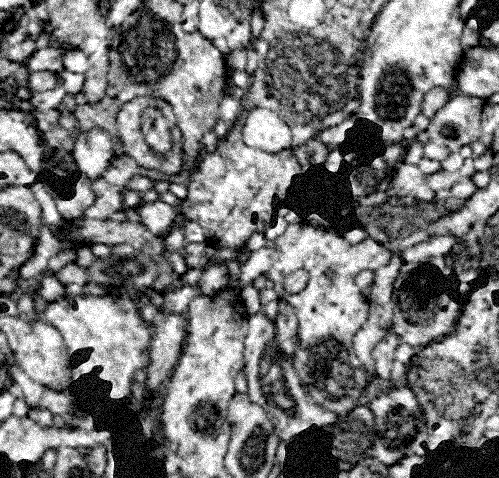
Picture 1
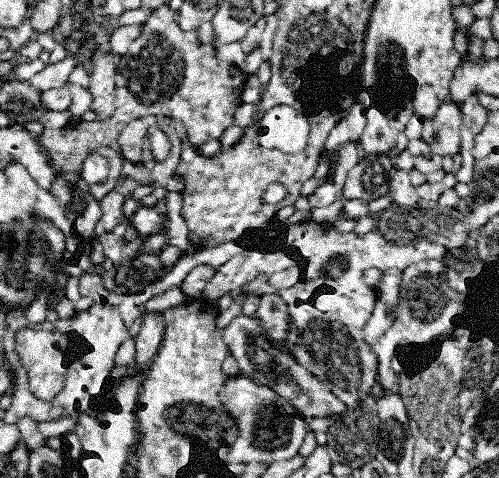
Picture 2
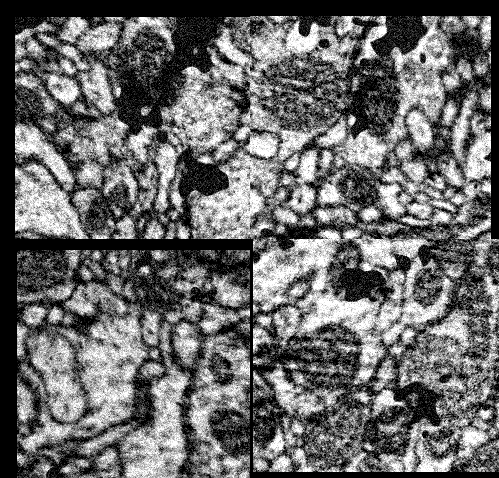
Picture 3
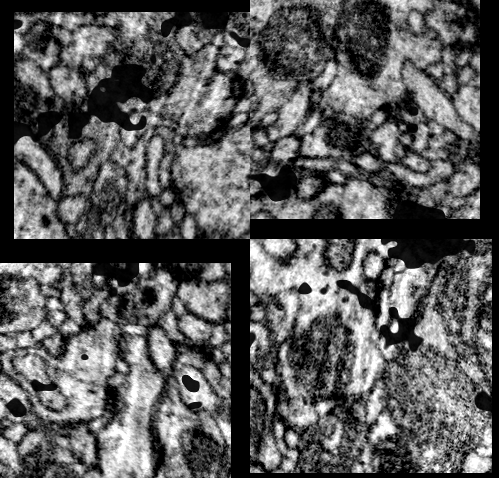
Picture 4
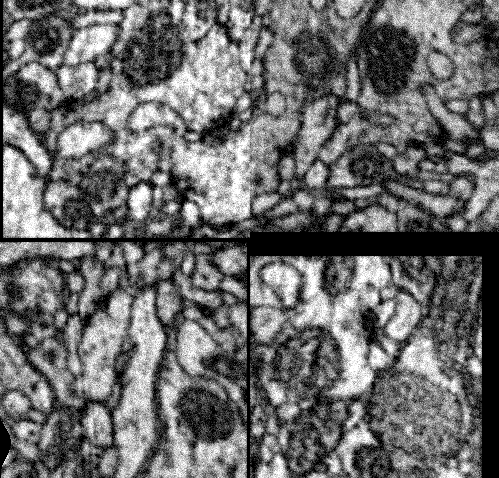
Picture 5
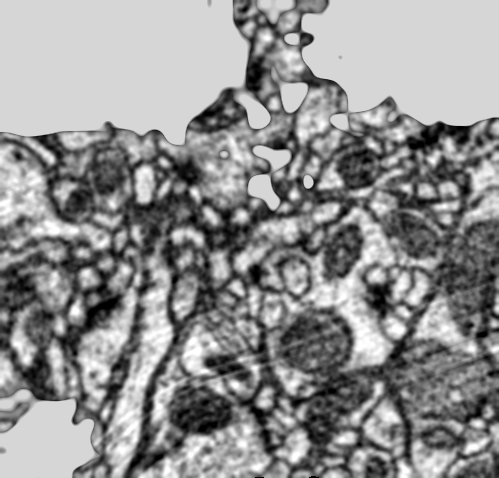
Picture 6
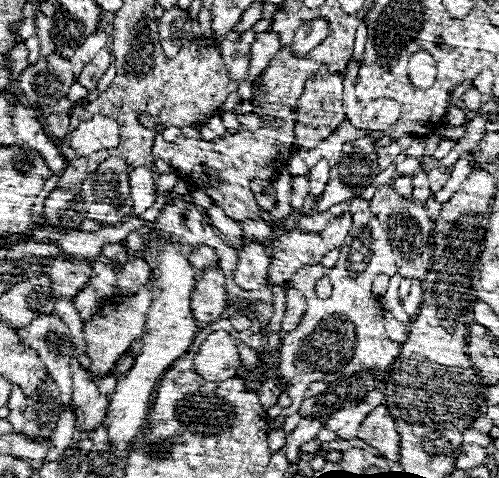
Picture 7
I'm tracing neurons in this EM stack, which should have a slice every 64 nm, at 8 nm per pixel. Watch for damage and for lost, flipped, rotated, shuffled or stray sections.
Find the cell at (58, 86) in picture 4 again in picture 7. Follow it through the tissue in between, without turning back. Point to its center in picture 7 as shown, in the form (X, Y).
(92, 76)

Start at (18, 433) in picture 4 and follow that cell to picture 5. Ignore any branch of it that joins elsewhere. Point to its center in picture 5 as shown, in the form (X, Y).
(30, 432)

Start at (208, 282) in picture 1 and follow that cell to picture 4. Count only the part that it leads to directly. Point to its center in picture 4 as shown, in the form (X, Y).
(208, 302)

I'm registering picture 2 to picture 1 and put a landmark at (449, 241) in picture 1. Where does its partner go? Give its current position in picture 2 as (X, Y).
(448, 246)

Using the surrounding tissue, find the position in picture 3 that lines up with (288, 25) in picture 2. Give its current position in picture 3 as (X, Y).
(266, 64)

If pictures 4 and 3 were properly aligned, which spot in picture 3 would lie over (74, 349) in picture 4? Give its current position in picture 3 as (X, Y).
(102, 334)

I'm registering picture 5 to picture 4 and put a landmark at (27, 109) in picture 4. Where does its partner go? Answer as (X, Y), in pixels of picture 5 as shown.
(24, 102)

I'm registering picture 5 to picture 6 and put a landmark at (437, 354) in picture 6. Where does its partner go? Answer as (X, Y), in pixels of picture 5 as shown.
(415, 388)

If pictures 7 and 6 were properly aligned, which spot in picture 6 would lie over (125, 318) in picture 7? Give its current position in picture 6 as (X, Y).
(115, 326)

